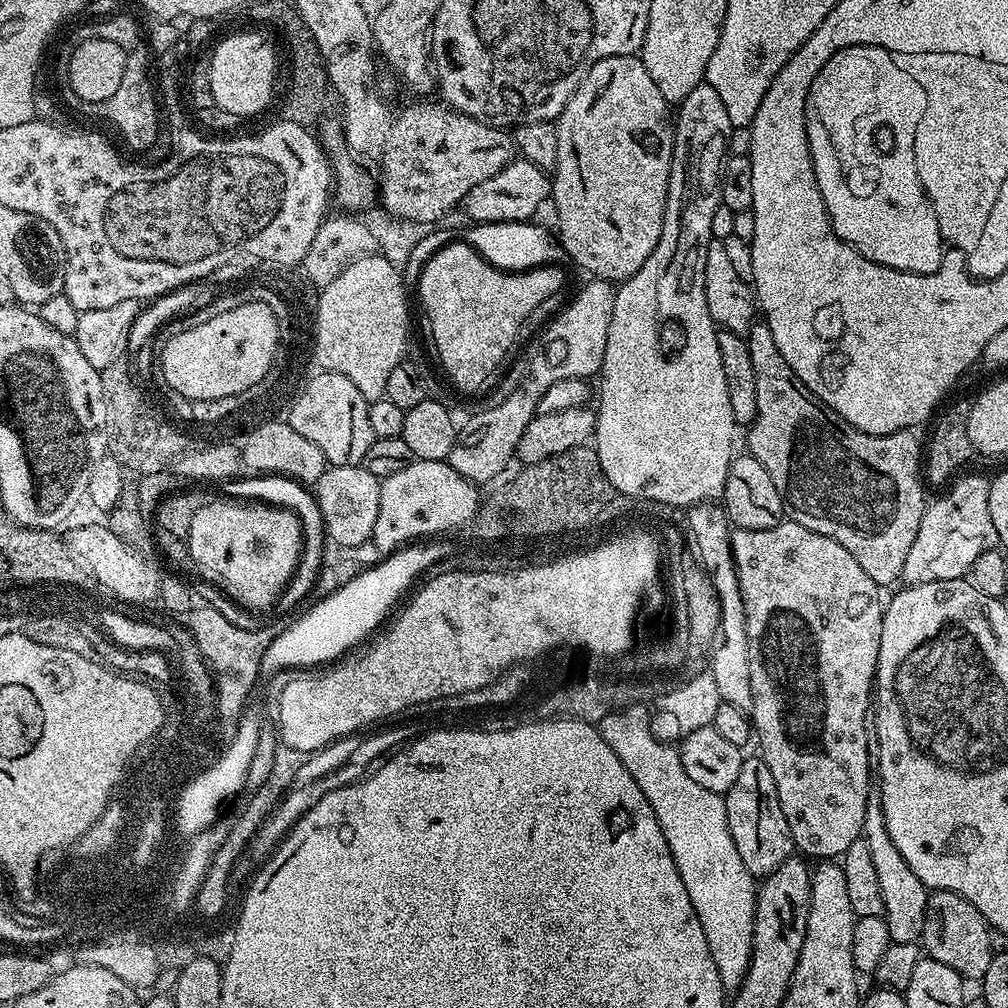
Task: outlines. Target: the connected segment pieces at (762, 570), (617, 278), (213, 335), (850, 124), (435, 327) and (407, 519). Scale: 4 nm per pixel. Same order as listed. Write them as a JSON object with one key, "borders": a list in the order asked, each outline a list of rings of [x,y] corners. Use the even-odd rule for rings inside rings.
{"borders":[[[[787,518],[781,520],[778,526],[770,526],[770,530],[746,530],[745,528],[736,528],[735,531],[732,532],[732,557],[736,563],[738,586],[742,590],[742,602],[746,606],[746,634],[748,635],[748,641],[750,642],[750,682],[752,683],[752,693],[754,694],[750,719],[752,721],[755,739],[757,741],[760,739],[760,749],[758,749],[759,755],[766,762],[766,766],[770,766],[770,774],[774,774],[774,786],[778,790],[778,802],[782,802],[782,814],[786,814],[786,822],[790,826],[793,845],[795,845],[799,851],[801,848],[801,850],[805,852],[805,854],[803,853],[805,857],[843,857],[844,851],[846,851],[850,846],[850,842],[861,839],[864,819],[866,818],[867,796],[870,789],[870,783],[868,783],[868,771],[870,771],[870,765],[868,763],[868,754],[870,751],[870,701],[874,696],[876,663],[878,662],[878,646],[880,645],[882,618],[884,617],[885,609],[882,600],[880,604],[880,592],[882,592],[881,585],[876,584],[874,578],[870,578],[870,574],[866,574],[866,570],[862,570],[862,566],[858,566],[854,554],[850,554],[850,550],[846,550],[846,546],[838,546],[838,542],[834,542],[834,538],[826,538],[814,530],[806,530],[806,526],[802,526],[798,522],[794,522]]],[[[639,55],[611,56],[602,58],[602,62],[594,62],[582,78],[582,82],[574,90],[574,94],[566,102],[555,121],[556,133],[558,134],[558,162],[551,177],[552,195],[550,197],[551,207],[556,207],[556,224],[560,244],[565,248],[565,254],[569,261],[576,263],[578,267],[585,268],[592,278],[599,278],[609,282],[623,282],[629,280],[654,254],[654,246],[658,246],[658,238],[662,234],[662,222],[666,214],[666,198],[668,197],[668,183],[670,182],[670,166],[672,165],[672,147],[674,146],[674,112],[662,98],[662,90],[654,86],[654,78],[650,78],[650,70],[646,70],[643,60]]],[[[236,302],[232,310],[226,314],[218,314],[218,318],[210,318],[210,322],[202,322],[202,326],[194,326],[190,330],[182,330],[182,334],[174,334],[163,341],[164,349],[160,352],[158,372],[165,376],[165,382],[173,393],[185,396],[185,401],[226,398],[228,395],[240,395],[250,392],[251,380],[256,380],[259,372],[264,372],[267,356],[272,356],[274,343],[274,321],[271,314],[261,307],[244,308]]],[[[840,52],[820,72],[820,80],[812,88],[812,100],[804,108],[806,134],[818,190],[836,237],[852,240],[856,248],[864,248],[872,262],[884,260],[884,266],[897,264],[899,268],[916,268],[926,273],[936,268],[938,258],[936,220],[932,220],[932,208],[924,204],[916,172],[912,172],[912,128],[904,128],[904,100],[916,100],[916,96],[904,96],[904,92],[908,92],[908,76],[884,52]]],[[[453,242],[437,250],[424,264],[418,291],[420,304],[428,315],[432,327],[432,340],[436,343],[436,356],[448,371],[452,384],[464,392],[476,392],[496,372],[504,355],[512,348],[524,319],[539,304],[544,304],[564,284],[564,276],[556,266],[529,268],[527,271],[504,271],[484,260],[483,256],[465,242]]],[[[413,459],[406,470],[383,477],[380,482],[378,522],[370,541],[380,554],[391,554],[421,538],[432,538],[435,532],[463,529],[473,521],[482,503],[481,489],[472,481],[462,478],[447,460]]]]}

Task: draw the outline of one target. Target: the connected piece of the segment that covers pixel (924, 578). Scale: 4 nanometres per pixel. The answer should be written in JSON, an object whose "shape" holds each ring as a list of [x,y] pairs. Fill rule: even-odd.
{"shape":[[[980,476],[959,477],[946,491],[944,496],[932,501],[925,507],[922,521],[918,526],[917,537],[906,554],[903,563],[901,581],[912,587],[914,585],[928,585],[934,581],[950,581],[963,579],[972,568],[973,563],[980,554],[993,549],[998,543],[997,534],[992,525],[990,512],[988,512],[989,479]]]}

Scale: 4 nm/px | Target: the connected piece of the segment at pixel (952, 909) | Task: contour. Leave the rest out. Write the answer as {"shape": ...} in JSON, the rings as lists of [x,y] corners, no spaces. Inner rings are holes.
{"shape":[[[933,891],[926,902],[925,925],[922,926],[922,948],[931,959],[950,966],[965,981],[983,981],[994,955],[992,936],[982,914],[966,898],[953,892]]]}

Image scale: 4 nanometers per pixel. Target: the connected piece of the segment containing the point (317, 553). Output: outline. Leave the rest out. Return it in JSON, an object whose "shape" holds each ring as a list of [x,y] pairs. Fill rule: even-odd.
{"shape":[[[275,474],[253,475],[251,477],[230,479],[225,481],[221,488],[228,498],[243,498],[248,502],[263,502],[269,506],[279,506],[289,512],[295,512],[302,529],[302,547],[300,549],[300,562],[292,573],[292,579],[280,593],[279,607],[292,608],[304,599],[309,599],[310,593],[316,584],[321,564],[323,562],[326,533],[324,519],[320,517],[320,508],[316,505],[313,493],[297,480]]]}

